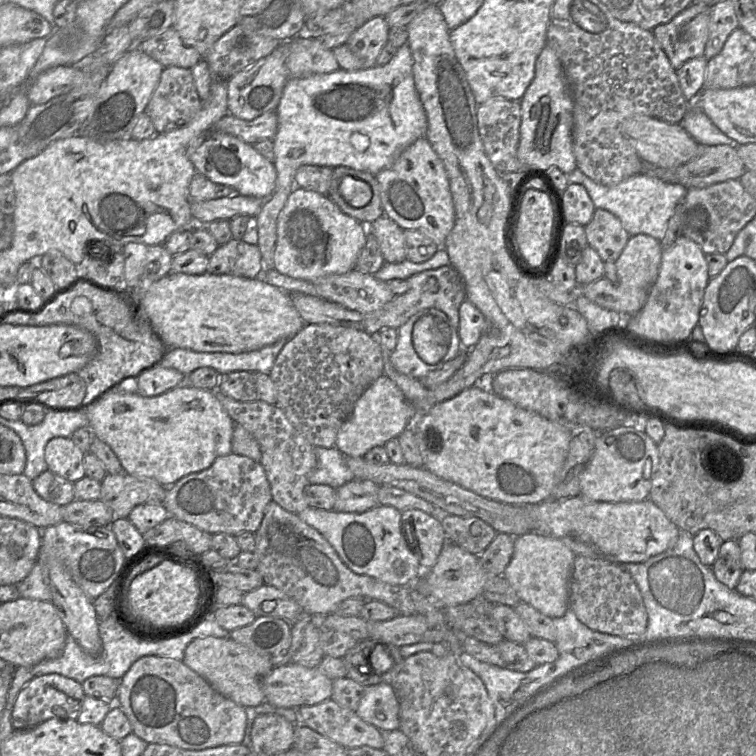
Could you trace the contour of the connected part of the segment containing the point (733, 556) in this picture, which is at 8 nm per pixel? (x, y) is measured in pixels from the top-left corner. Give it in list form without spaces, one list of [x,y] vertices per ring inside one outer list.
[[[727,540],[722,543],[717,559],[711,568],[719,582],[729,589],[736,588],[744,571],[738,540]]]

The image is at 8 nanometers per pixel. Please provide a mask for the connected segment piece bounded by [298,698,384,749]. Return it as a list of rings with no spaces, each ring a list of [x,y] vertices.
[[[332,698],[315,705],[301,706],[298,715],[301,724],[346,749],[362,746],[383,749],[381,731]]]

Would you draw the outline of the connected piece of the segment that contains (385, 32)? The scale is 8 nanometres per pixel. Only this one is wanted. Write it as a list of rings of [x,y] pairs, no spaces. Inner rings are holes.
[[[374,17],[346,41],[350,50],[362,61],[364,69],[377,65],[377,58],[388,43],[389,30],[390,26],[385,17]]]

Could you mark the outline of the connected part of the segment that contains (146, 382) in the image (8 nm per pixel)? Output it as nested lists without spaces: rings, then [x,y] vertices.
[[[158,363],[143,370],[137,376],[137,393],[145,397],[163,394],[186,381],[186,376],[174,368]]]

